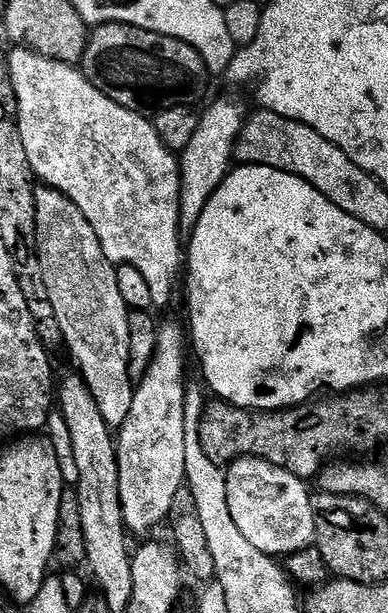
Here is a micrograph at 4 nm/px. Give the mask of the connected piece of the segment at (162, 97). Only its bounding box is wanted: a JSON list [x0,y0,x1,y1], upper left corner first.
[80,23,212,113]

